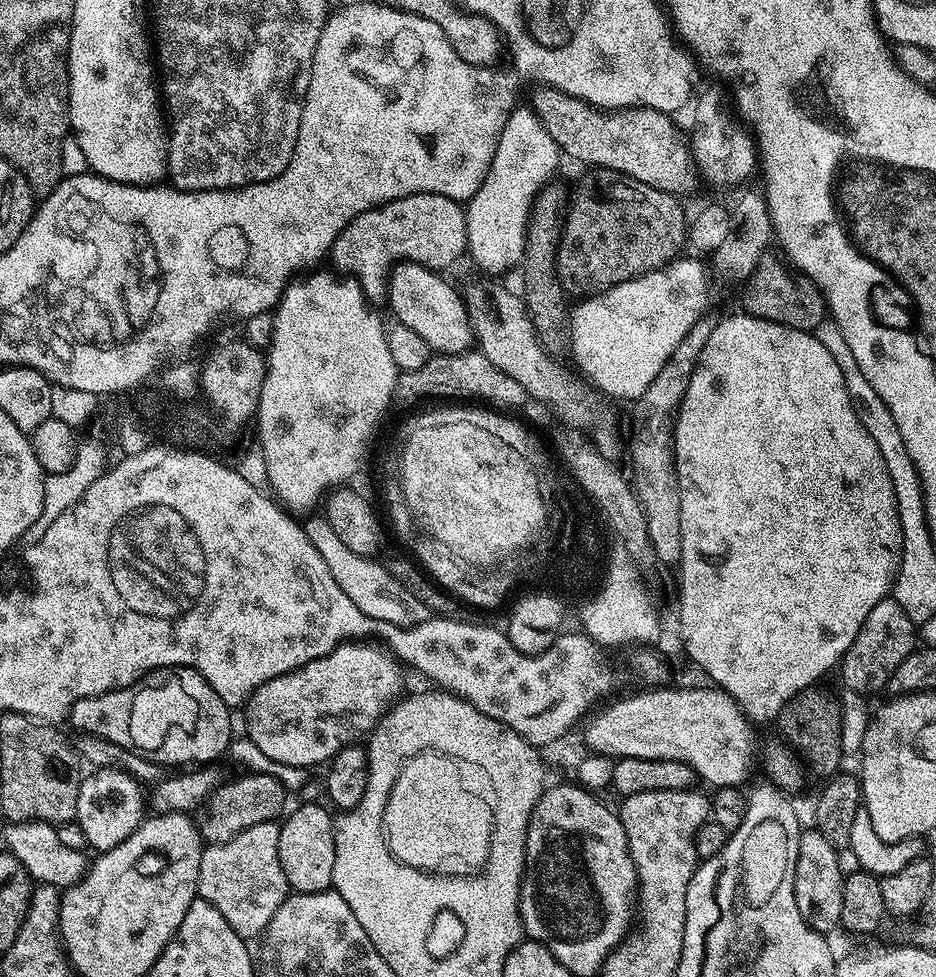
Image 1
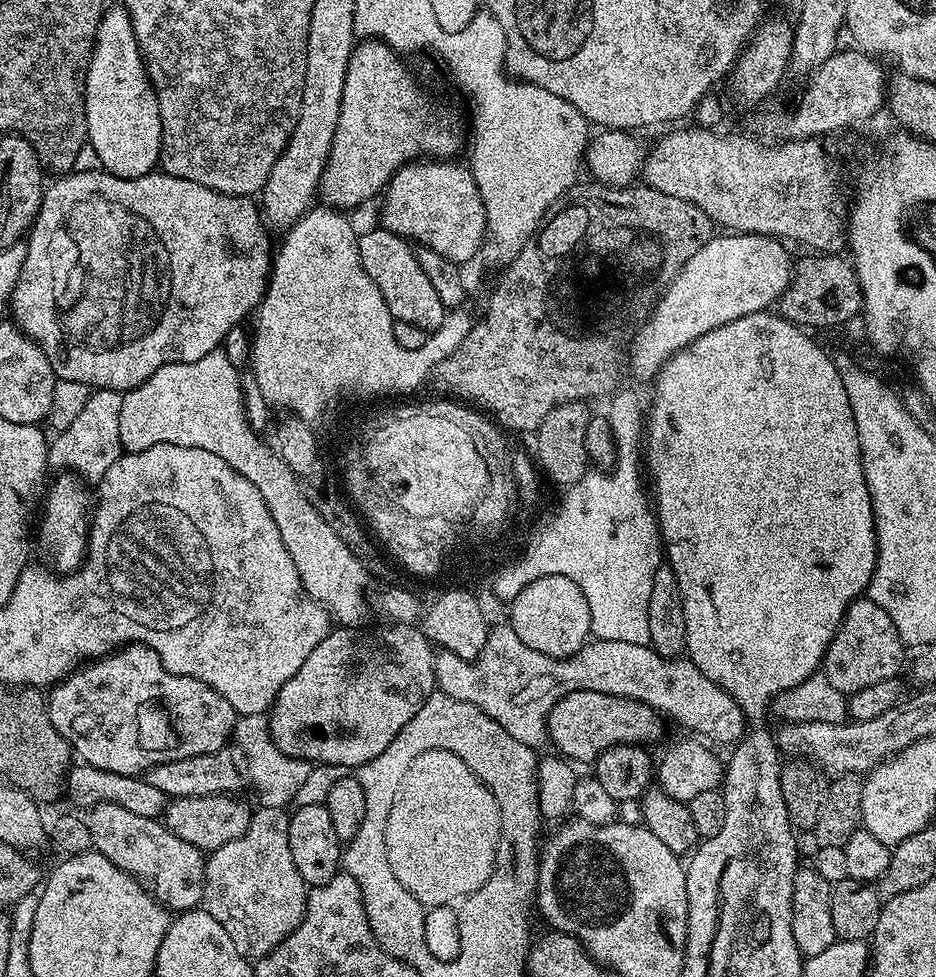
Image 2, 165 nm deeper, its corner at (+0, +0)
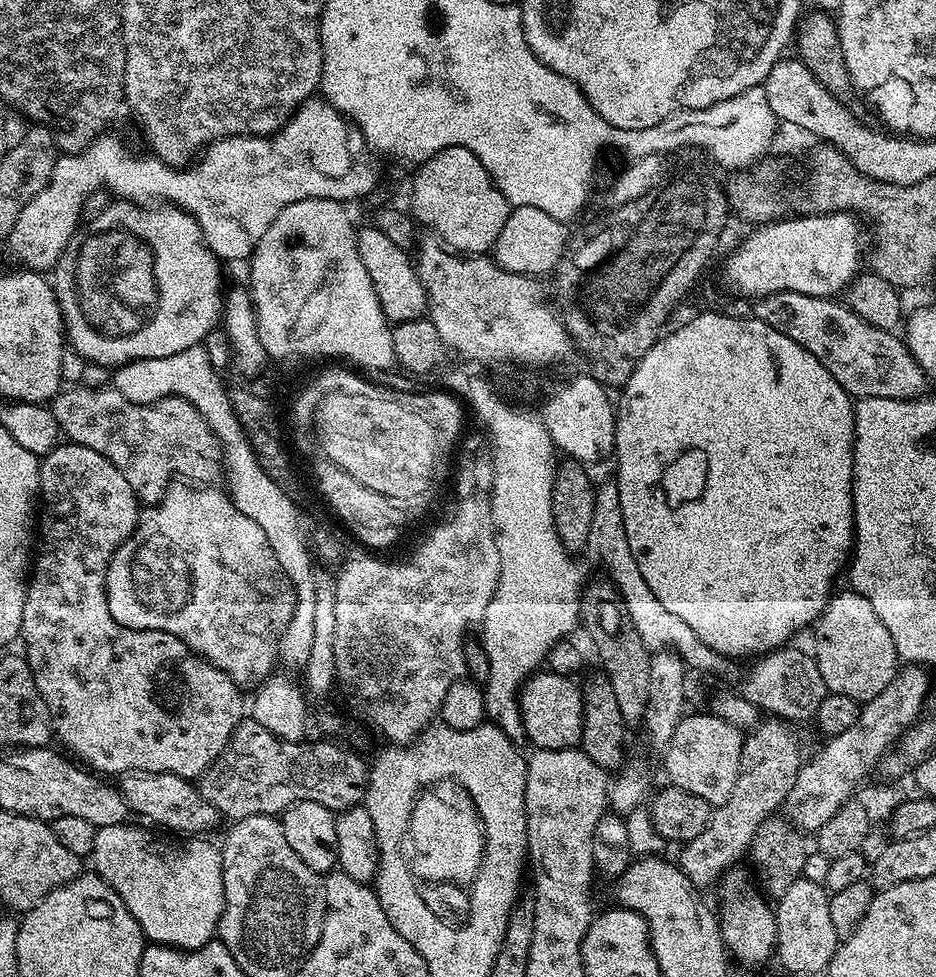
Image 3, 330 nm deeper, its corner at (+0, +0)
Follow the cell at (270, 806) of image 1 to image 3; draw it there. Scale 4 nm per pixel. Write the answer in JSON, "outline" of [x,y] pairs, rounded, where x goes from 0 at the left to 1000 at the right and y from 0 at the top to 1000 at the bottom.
{"outline":[[[138,790],[126,798],[126,806],[137,822],[138,832],[155,835],[163,844],[172,843],[184,852],[197,854],[222,854],[237,839],[230,825],[214,812],[206,799],[196,798],[190,792],[181,790]]]}

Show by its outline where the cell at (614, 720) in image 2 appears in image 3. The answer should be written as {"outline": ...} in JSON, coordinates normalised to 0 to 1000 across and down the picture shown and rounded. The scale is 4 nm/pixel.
{"outline":[[[589,686],[565,691],[554,705],[556,739],[573,766],[613,766],[624,747],[624,710],[614,695]]]}

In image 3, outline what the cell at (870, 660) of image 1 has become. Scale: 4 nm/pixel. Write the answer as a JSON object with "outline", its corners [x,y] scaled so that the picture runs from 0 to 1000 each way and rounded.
{"outline":[[[911,604],[896,606],[886,610],[876,631],[870,636],[870,677],[886,709],[894,708],[917,719],[926,719],[951,702],[959,687],[959,672],[947,641],[934,628],[929,616]]]}

